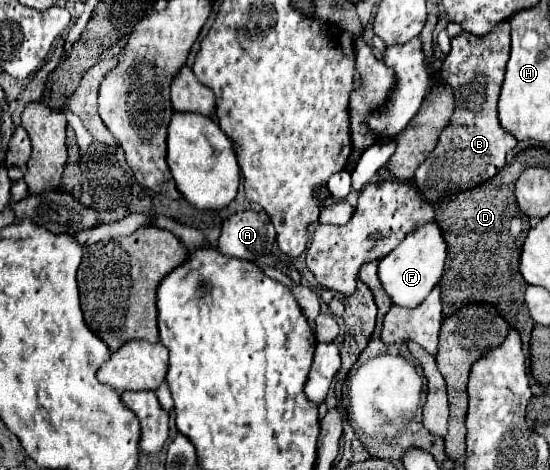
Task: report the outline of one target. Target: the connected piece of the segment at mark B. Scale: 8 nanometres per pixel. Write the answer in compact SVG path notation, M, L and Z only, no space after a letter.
M508 21L494 27L484 37L462 33L460 37L452 39L452 51L442 61L438 75L444 85L452 87L456 107L448 125L438 137L438 145L414 175L416 189L430 203L438 201L444 195L468 191L488 181L506 165L508 151L516 147L516 139L512 139L512 135L508 135L500 127L496 111L508 59L510 59Z

